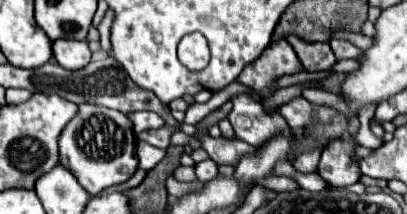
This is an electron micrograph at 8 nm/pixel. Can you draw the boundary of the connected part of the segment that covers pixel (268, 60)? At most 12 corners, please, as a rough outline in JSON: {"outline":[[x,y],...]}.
{"outline":[[287,41],[269,45],[239,83],[261,97],[277,77],[303,71]]}

